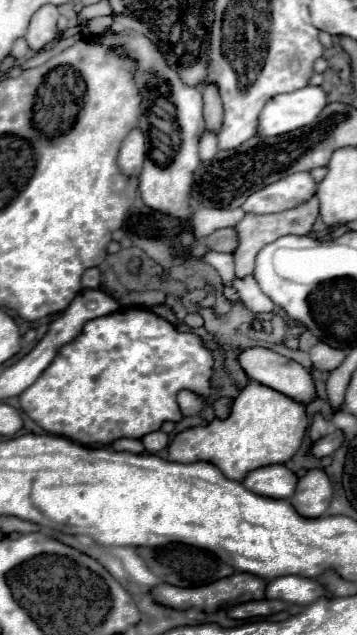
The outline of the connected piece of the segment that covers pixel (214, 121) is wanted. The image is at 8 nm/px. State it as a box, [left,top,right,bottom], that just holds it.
[203,84,223,132]

